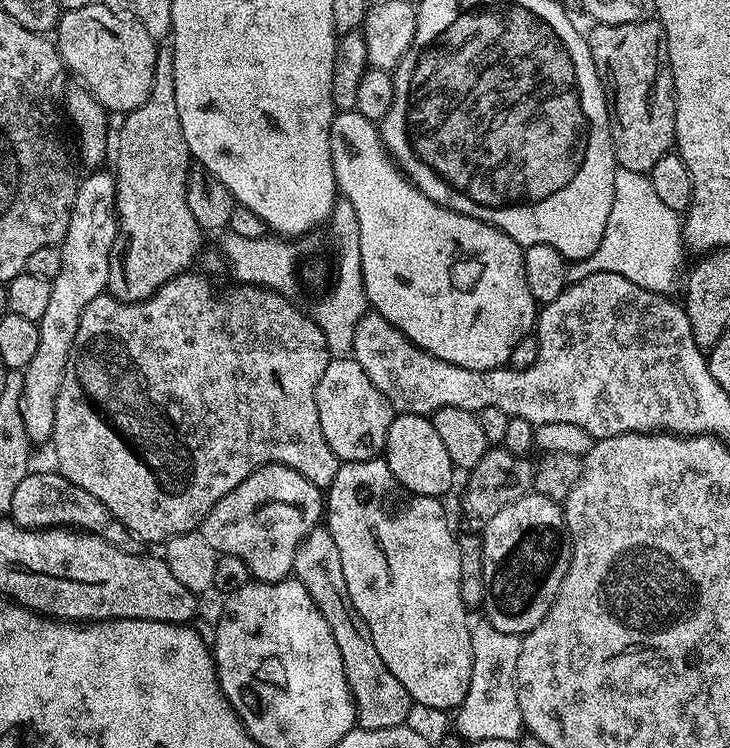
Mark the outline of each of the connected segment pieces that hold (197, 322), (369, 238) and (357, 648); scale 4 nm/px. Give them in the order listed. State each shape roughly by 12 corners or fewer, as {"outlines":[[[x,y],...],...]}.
{"outlines":[[[192,270],[86,306],[50,448],[141,542],[327,490],[326,334]],[[337,111],[368,303],[466,370],[537,327],[524,249]],[[326,526],[294,554],[338,642],[357,725],[406,724],[413,704],[386,670],[366,618],[354,610],[342,557]]]}

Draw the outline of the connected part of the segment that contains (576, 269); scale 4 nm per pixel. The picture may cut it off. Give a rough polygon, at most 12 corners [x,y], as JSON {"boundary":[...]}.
{"boundary":[[617,167],[614,202],[575,282],[613,272],[668,294],[685,271],[681,213]]}

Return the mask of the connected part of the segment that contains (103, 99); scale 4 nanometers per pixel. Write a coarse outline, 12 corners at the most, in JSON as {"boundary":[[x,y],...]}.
{"boundary":[[102,2],[67,10],[54,43],[111,112],[150,94],[157,41]]}

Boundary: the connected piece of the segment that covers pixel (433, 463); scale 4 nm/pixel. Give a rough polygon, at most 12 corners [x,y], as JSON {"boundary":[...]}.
{"boundary":[[393,415],[382,458],[401,486],[444,498],[450,454],[427,416]]}

